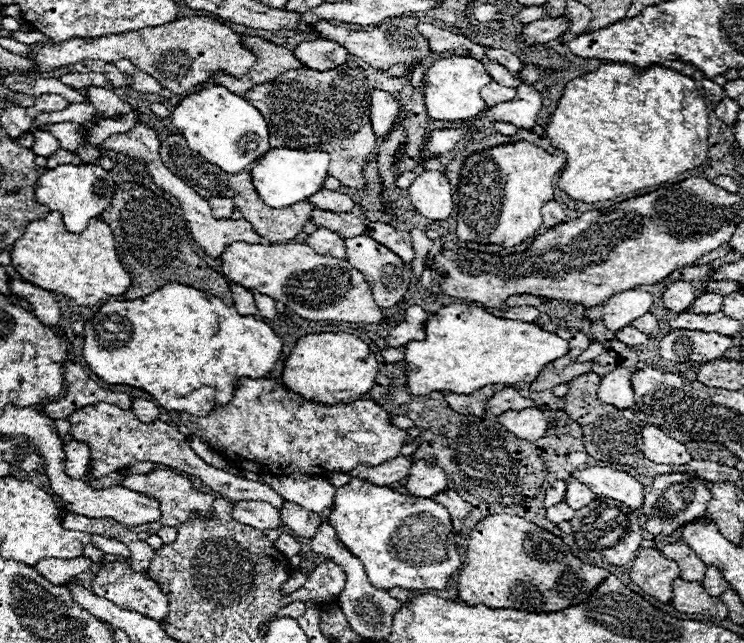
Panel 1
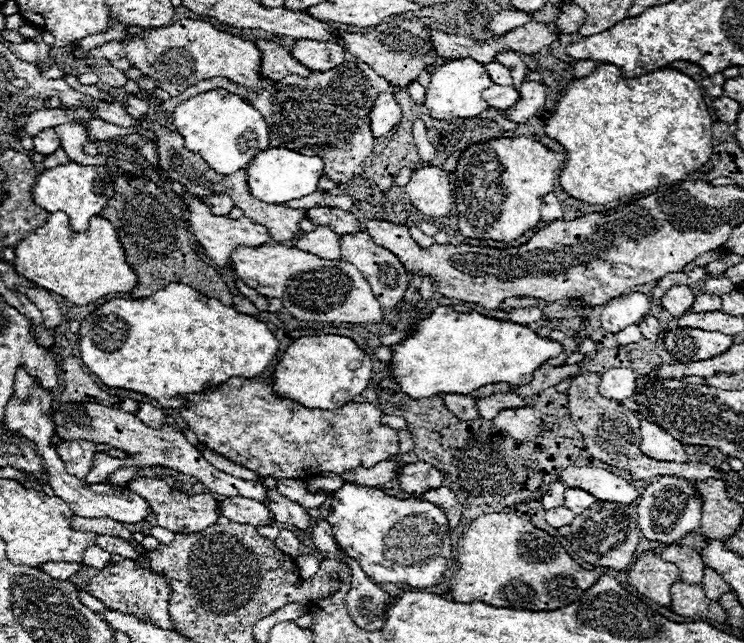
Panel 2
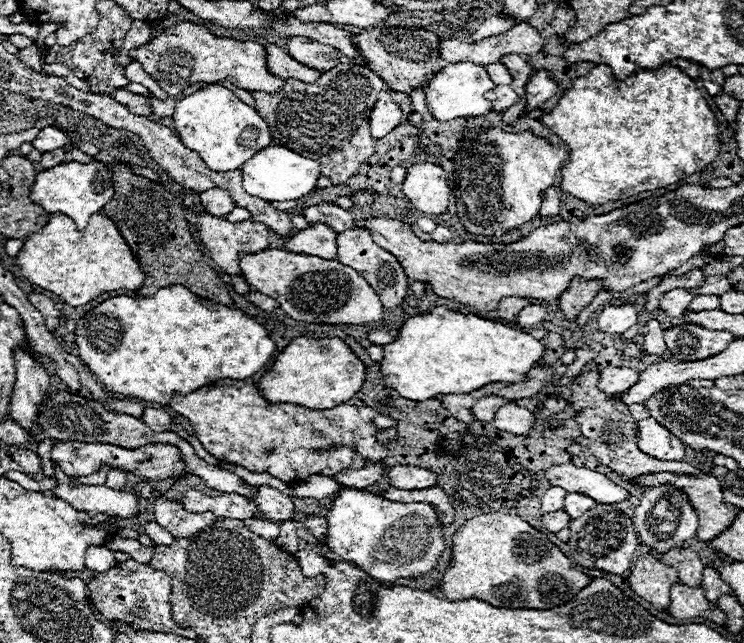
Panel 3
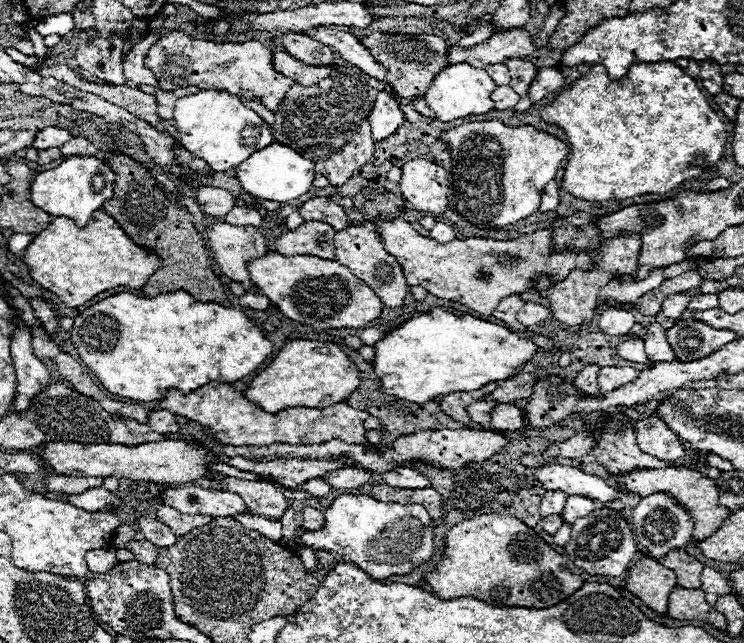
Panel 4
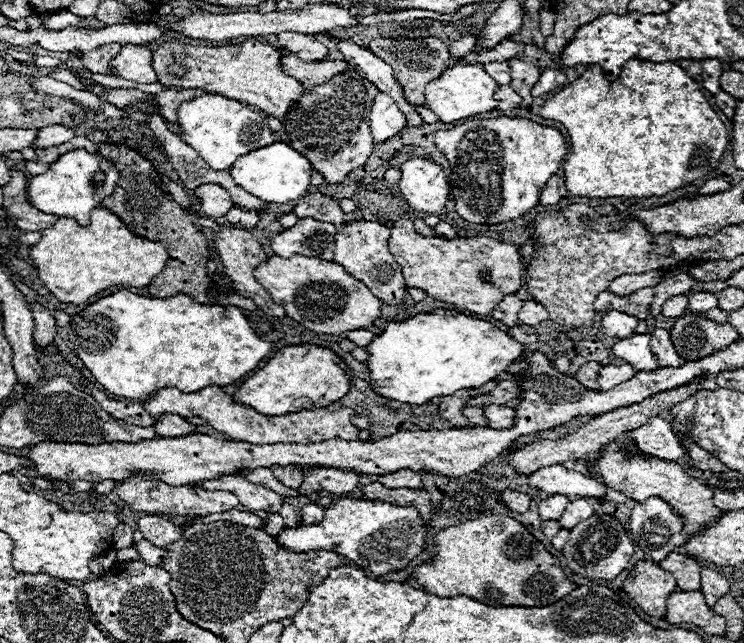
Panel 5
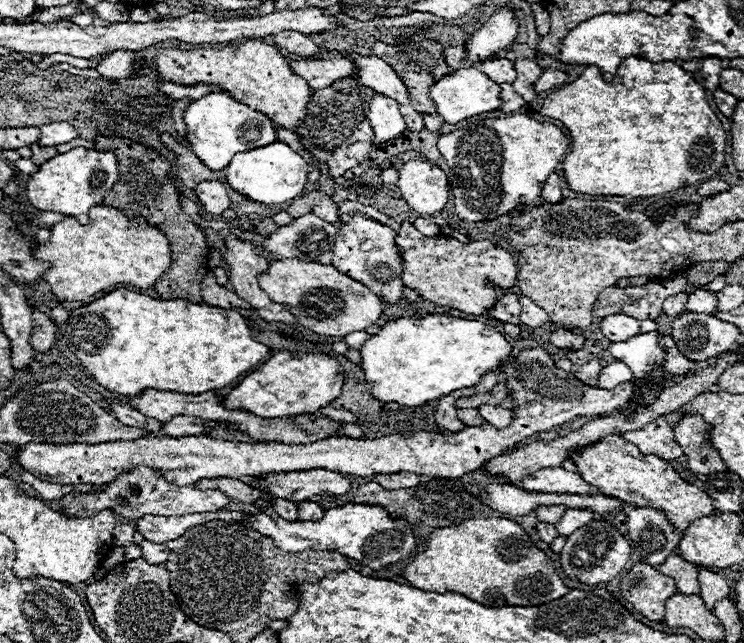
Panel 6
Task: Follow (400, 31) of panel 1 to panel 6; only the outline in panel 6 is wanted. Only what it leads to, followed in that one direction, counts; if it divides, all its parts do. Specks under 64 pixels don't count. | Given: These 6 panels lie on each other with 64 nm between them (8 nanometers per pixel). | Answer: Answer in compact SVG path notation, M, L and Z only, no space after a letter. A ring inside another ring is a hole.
M420 40L420 42L414 42L414 44L400 44L400 46L392 46L392 44L386 44L386 42L376 42L372 52L376 56L382 56L382 60L386 60L386 64L390 64L394 68L394 72L398 72L398 78L402 78L402 82L406 84L408 94L410 94L410 102L414 104L414 108L418 108L418 112L422 112L422 114L428 112L432 116L438 116L438 114L434 114L434 102L430 100L430 96L426 96L426 92L428 92L428 86L434 84L434 80L440 80L442 76L450 74L450 66L444 60L442 44L438 44L436 40Z

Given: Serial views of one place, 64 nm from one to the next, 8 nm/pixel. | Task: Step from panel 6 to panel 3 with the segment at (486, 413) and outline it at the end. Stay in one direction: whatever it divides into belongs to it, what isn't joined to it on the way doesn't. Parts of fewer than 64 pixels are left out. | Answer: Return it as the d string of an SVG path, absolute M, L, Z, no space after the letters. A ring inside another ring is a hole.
M506 404L506 406L502 406L502 408L494 414L492 424L494 424L498 430L504 430L504 432L510 432L510 434L514 434L514 436L526 438L526 436L534 430L536 416L534 416L534 412L528 410L528 408L514 406L514 404Z

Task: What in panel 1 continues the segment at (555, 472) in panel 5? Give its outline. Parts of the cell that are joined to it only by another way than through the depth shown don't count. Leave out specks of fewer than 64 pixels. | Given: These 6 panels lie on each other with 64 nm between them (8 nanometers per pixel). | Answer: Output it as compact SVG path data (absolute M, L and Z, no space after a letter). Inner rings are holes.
M590 466L576 470L572 476L578 476L578 480L582 480L582 484L586 484L598 498L612 498L634 510L642 508L644 504L644 486L628 472Z

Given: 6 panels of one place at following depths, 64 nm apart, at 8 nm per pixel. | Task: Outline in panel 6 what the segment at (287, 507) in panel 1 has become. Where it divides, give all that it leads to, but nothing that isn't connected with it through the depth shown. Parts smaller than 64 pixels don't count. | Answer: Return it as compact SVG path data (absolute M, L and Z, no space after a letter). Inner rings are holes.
M204 478L204 480L196 482L196 488L202 488L202 490L222 490L228 496L238 498L244 504L254 504L254 500L270 496L270 494L266 494L266 492L262 492L258 488L252 488L250 484L246 484L242 480L234 480L234 478L230 478L230 480L228 478Z

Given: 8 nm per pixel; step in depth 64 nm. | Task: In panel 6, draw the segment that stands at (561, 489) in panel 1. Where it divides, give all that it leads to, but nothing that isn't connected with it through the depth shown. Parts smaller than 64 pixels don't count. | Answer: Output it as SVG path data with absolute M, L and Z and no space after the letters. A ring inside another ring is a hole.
M552 504L552 506L542 506L536 510L536 516L540 522L546 522L546 524L558 524L558 520L562 518L564 514L564 506L562 504Z

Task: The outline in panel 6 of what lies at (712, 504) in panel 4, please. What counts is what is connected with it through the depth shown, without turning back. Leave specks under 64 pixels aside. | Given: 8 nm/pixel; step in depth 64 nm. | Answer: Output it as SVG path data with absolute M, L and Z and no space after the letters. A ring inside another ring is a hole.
M608 436L606 440L584 448L582 452L576 450L572 460L578 466L578 474L584 480L590 480L590 484L594 484L600 494L612 494L634 506L654 504L654 508L662 508L666 516L670 516L672 524L680 532L684 532L690 522L716 514L710 496L698 486L682 480L668 460L652 454L644 456L634 444L626 442L622 436Z

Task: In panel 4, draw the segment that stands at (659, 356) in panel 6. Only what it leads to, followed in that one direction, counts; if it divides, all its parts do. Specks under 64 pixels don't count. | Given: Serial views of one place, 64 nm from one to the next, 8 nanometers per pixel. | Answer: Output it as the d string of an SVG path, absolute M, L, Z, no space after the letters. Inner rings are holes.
M626 340L618 346L618 354L624 358L624 360L630 360L630 362L640 362L640 364L648 364L648 356L644 352L644 340Z

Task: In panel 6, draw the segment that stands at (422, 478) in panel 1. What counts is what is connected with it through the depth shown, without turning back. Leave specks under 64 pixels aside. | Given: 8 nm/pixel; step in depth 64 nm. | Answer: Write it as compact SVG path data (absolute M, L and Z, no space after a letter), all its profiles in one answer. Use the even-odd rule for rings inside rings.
M396 472L396 474L378 474L374 476L374 482L382 484L384 488L418 488L420 476L412 472Z

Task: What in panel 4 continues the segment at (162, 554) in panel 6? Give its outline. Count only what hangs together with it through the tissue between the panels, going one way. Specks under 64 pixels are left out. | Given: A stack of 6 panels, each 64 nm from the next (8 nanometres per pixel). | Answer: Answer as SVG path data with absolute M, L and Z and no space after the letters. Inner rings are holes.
M130 540L126 548L134 554L134 560L138 560L140 564L154 564L154 560L158 556L158 552L156 552L158 548L152 542L148 542L148 540L144 540L144 542Z

